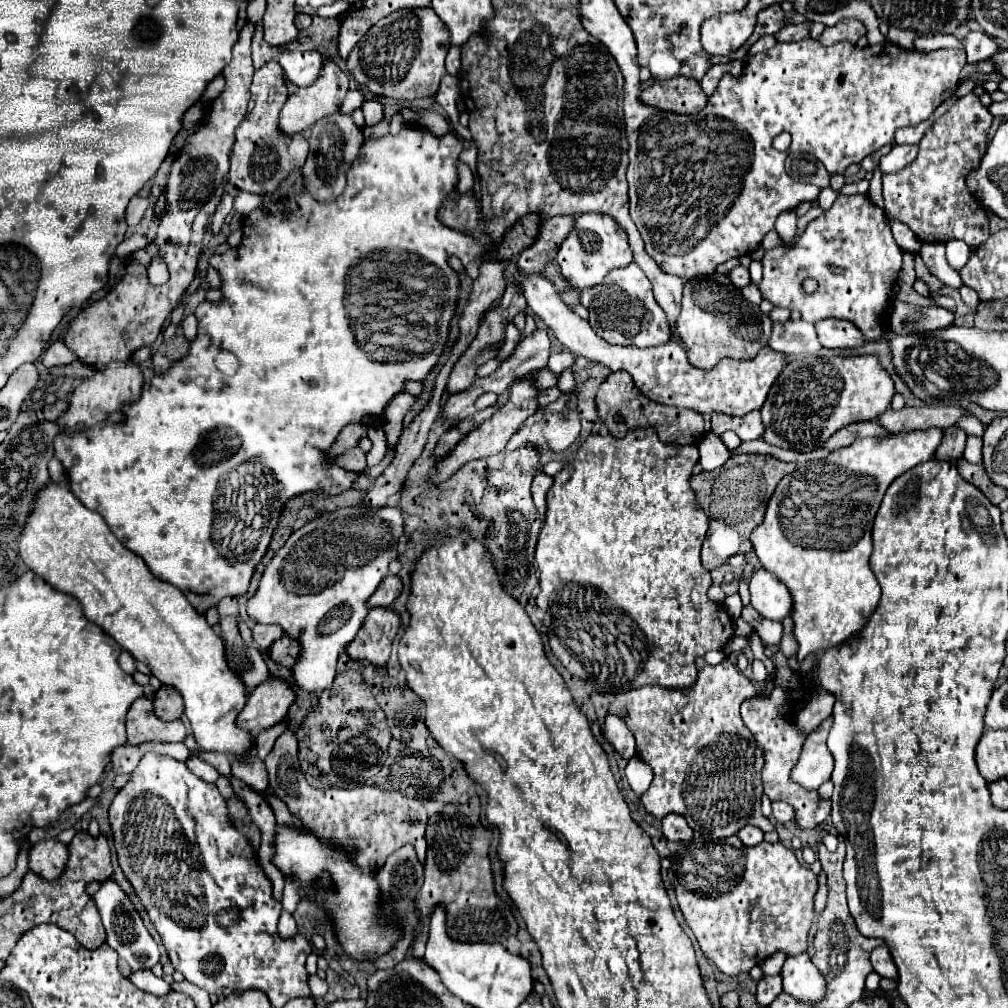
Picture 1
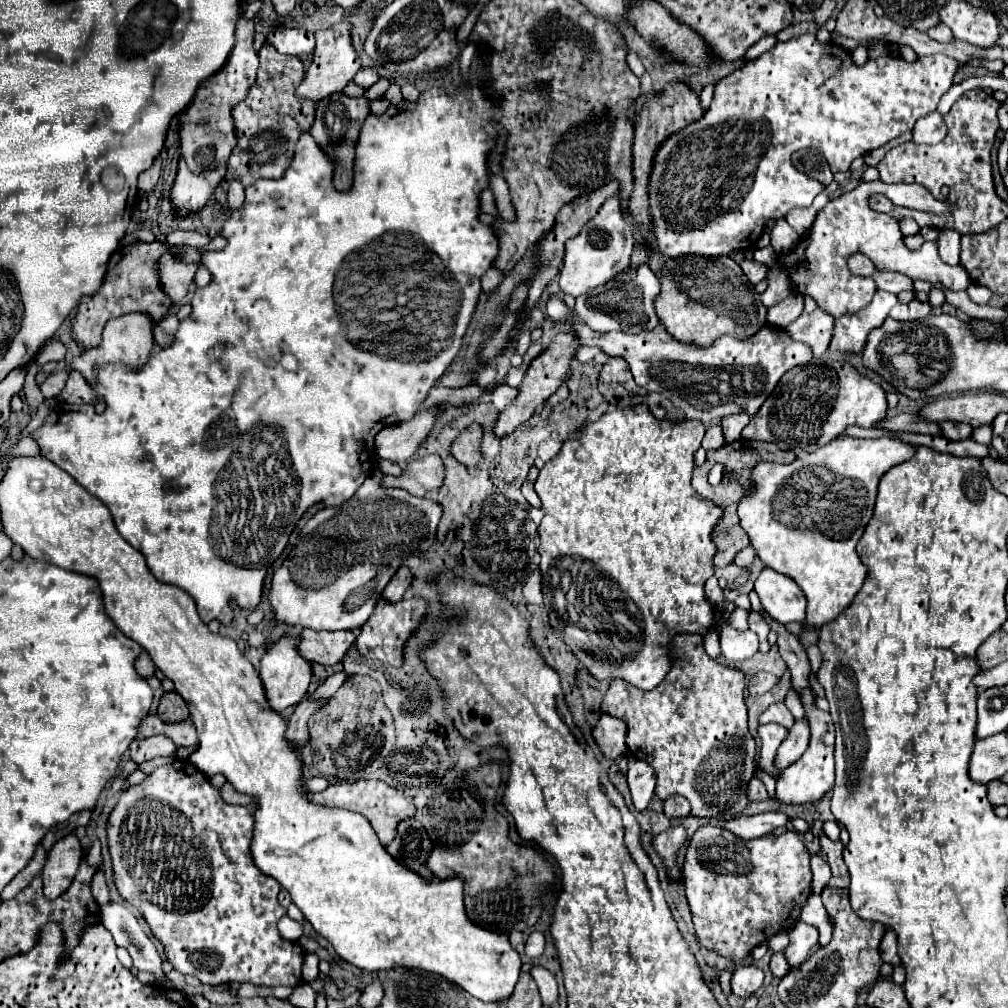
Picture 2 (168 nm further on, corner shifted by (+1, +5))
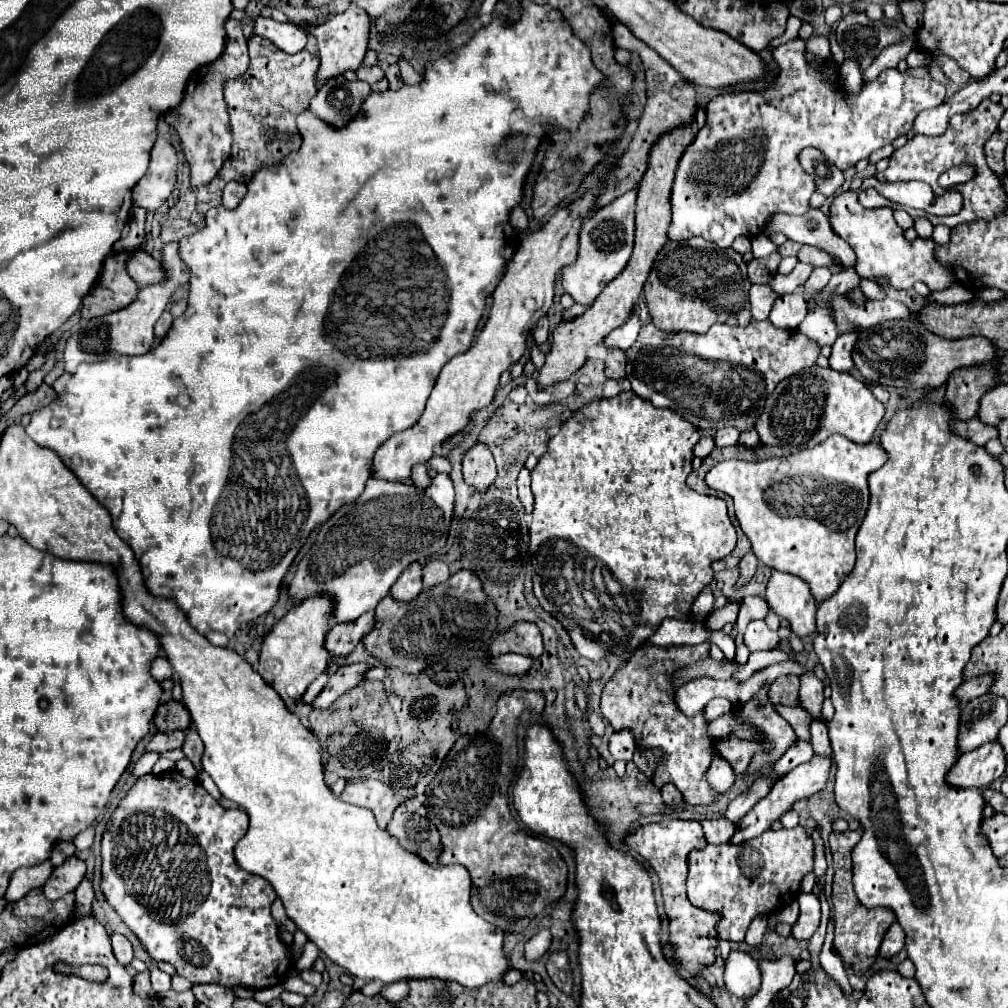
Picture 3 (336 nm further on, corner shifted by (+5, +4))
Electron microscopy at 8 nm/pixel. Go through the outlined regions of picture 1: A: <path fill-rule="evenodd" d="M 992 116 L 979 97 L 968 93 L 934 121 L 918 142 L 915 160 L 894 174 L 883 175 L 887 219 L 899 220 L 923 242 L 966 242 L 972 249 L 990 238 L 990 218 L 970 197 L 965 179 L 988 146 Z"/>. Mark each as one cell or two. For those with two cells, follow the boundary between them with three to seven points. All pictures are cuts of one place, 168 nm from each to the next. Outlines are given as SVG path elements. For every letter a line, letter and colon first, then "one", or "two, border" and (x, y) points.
A: one

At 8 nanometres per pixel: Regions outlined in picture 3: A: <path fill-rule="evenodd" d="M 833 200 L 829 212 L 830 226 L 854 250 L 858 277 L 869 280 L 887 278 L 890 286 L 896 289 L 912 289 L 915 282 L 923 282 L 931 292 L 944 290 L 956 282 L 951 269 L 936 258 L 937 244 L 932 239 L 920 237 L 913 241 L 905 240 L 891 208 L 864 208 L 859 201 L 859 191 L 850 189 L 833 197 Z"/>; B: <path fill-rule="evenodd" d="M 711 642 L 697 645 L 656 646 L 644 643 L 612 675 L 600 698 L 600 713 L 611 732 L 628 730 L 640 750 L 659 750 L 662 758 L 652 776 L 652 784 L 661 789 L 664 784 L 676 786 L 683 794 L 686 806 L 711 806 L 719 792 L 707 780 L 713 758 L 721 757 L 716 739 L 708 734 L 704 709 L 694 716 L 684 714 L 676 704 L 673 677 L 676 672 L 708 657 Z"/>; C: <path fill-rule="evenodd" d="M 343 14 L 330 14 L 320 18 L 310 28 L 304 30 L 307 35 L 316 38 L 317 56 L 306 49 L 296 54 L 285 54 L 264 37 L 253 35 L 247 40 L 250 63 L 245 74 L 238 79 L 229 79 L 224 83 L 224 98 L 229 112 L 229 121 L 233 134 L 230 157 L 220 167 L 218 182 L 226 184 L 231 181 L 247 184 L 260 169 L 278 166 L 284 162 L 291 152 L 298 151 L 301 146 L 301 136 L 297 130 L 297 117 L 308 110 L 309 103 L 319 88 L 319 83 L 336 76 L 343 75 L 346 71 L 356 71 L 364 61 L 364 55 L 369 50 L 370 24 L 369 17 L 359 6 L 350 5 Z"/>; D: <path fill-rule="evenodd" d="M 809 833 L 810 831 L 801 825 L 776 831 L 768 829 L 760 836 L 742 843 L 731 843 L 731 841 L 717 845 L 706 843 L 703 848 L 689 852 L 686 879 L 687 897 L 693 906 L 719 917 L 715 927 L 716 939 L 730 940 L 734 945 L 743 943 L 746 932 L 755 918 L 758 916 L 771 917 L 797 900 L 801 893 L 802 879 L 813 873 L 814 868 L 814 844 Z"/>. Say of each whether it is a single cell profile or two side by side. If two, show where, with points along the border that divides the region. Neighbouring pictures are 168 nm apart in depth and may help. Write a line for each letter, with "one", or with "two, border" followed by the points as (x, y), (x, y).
A: one
B: one
C: two, border (317, 55), (318, 66), (315, 78), (318, 83)
D: one

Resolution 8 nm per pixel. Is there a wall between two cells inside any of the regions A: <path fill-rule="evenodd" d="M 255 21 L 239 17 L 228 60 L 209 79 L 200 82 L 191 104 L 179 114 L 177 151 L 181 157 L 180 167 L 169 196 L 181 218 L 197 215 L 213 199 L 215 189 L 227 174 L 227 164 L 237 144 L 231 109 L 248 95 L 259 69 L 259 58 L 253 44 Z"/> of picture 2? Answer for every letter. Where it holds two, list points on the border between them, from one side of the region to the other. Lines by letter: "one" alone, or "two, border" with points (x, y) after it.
A: one

